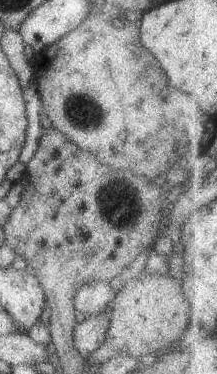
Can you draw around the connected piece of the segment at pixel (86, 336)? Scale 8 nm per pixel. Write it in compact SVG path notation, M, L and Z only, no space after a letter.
M110 306L106 311L85 317L80 323L75 322L72 333L72 345L80 357L86 358L89 354L100 348L104 335L108 330L108 317Z

